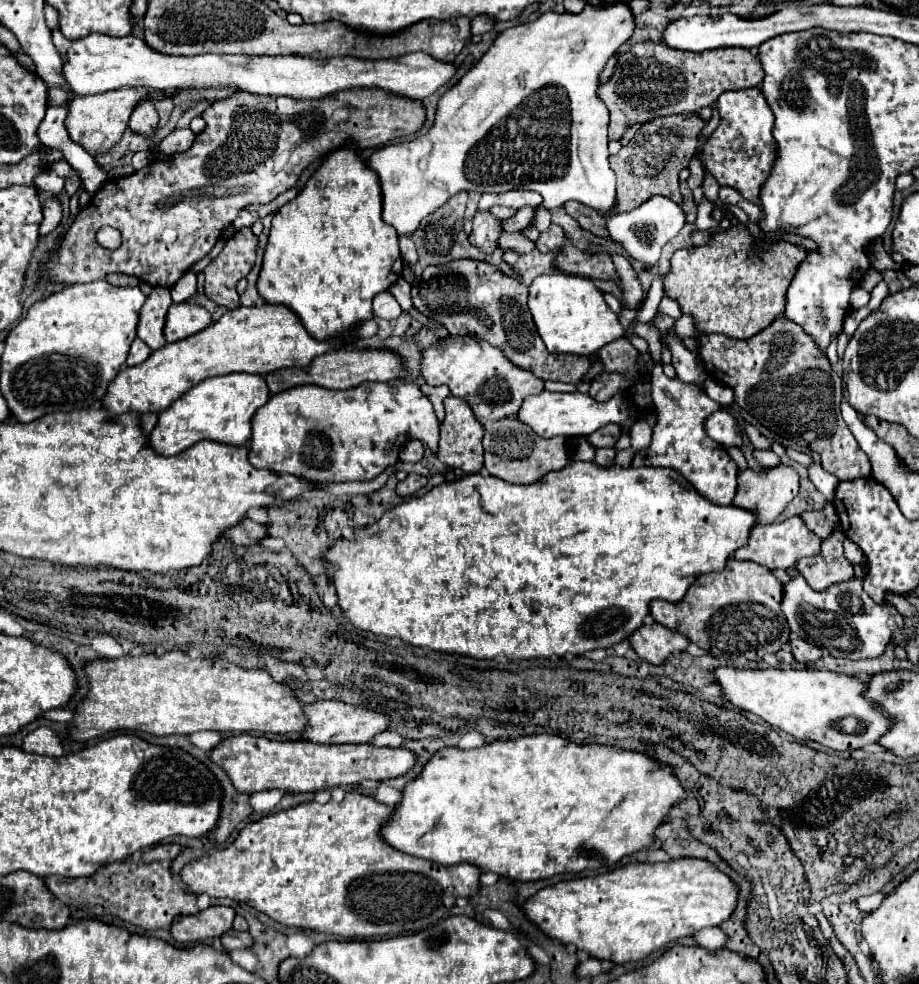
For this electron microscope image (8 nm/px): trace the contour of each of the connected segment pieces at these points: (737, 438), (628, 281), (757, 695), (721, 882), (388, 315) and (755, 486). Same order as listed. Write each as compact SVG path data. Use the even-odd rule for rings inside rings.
M723 409L709 415L709 419L705 423L705 431L711 439L719 441L721 445L735 445L735 447L743 445L743 437L737 427L737 421Z
M613 255L613 263L615 263L615 271L619 277L619 289L623 293L623 303L629 309L637 309L645 297L645 291L641 287L639 275L635 273L633 265L629 263L629 259L621 257L621 255Z
M717 667L711 671L715 683L721 687L721 695L731 701L737 709L755 713L765 723L779 727L781 731L793 735L795 739L817 741L835 751L853 751L865 745L877 743L877 737L885 733L889 717L873 709L861 691L865 689L863 681L857 681L843 673L817 671L817 669L733 669ZM855 717L857 727L853 733L843 733L839 729L839 719Z
M703 859L633 863L603 875L559 881L525 901L525 917L547 937L575 945L599 961L641 961L653 951L729 919L737 903L735 883Z
M381 291L381 293L375 295L373 311L375 311L375 317L381 317L381 319L387 319L387 321L397 319L403 313L397 299L389 291Z
M779 465L777 469L767 469L763 473L757 473L753 469L739 471L737 481L739 481L739 487L737 487L737 495L733 499L733 505L755 513L759 525L775 523L777 517L781 515L781 511L787 507L787 503L799 491L799 475L797 475L797 471L791 469L791 467L785 467L785 465Z

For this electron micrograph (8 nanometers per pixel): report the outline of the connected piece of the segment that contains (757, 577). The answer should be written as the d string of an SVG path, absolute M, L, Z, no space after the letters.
M731 557L723 571L701 575L679 603L651 601L649 613L657 623L685 635L715 659L733 661L745 655L751 661L761 661L765 653L777 653L789 641L789 625L781 617L781 589L783 585L767 567Z

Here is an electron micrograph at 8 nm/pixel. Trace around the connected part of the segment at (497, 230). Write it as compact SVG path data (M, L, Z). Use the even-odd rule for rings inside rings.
M489 211L477 213L473 219L473 231L469 241L479 247L483 253L493 253L497 249L497 241L501 237L501 223Z

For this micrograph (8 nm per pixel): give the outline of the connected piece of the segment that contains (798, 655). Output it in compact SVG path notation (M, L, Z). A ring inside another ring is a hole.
M799 637L791 639L789 645L791 645L791 653L793 653L795 661L799 661L799 663L813 663L821 657L821 649L817 649L815 645L809 645L807 641L801 641Z

